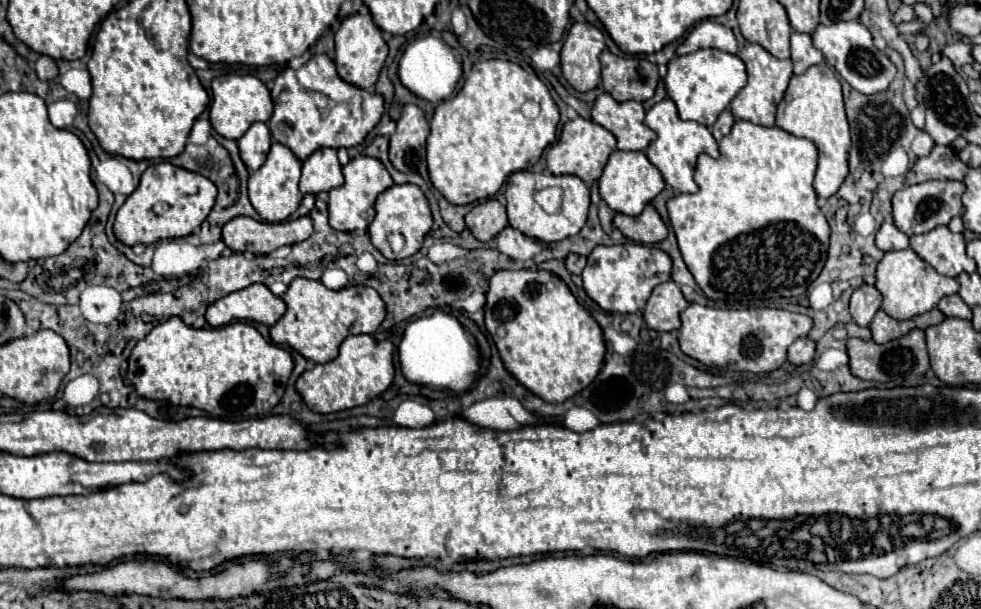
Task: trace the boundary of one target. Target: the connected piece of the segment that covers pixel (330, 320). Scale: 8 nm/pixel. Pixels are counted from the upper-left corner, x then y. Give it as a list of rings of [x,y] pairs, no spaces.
[[[297,277],[291,281],[287,293],[283,295],[287,303],[287,313],[271,327],[271,339],[279,345],[289,345],[305,359],[315,363],[329,363],[337,357],[341,343],[349,335],[375,333],[383,323],[387,311],[379,293],[365,285],[351,285],[339,291],[327,289],[321,281],[311,281]]]

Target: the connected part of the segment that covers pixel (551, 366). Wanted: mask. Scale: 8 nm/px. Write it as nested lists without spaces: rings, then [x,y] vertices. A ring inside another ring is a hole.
[[[497,271],[491,277],[487,303],[485,303],[485,327],[491,333],[501,361],[515,379],[531,393],[547,403],[563,403],[565,399],[583,391],[601,371],[605,359],[605,339],[599,323],[589,315],[585,307],[577,303],[569,287],[549,271]]]

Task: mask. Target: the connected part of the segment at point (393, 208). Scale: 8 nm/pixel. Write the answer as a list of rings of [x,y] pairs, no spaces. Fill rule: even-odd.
[[[393,185],[393,187],[389,187],[387,191],[383,191],[377,197],[375,211],[377,211],[377,215],[375,215],[373,223],[369,225],[369,235],[371,235],[371,243],[383,253],[383,257],[387,257],[391,261],[397,261],[397,259],[403,259],[403,257],[411,257],[421,249],[423,239],[425,239],[425,235],[429,233],[429,229],[433,225],[433,217],[431,217],[429,201],[417,185]],[[389,233],[401,233],[405,237],[403,253],[395,255],[391,251],[391,247],[387,243]]]

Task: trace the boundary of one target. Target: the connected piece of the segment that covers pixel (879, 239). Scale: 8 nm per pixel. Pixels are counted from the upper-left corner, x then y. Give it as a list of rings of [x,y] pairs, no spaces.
[[[883,223],[877,231],[875,243],[881,251],[895,251],[895,249],[907,249],[909,237],[897,229],[895,223]]]

